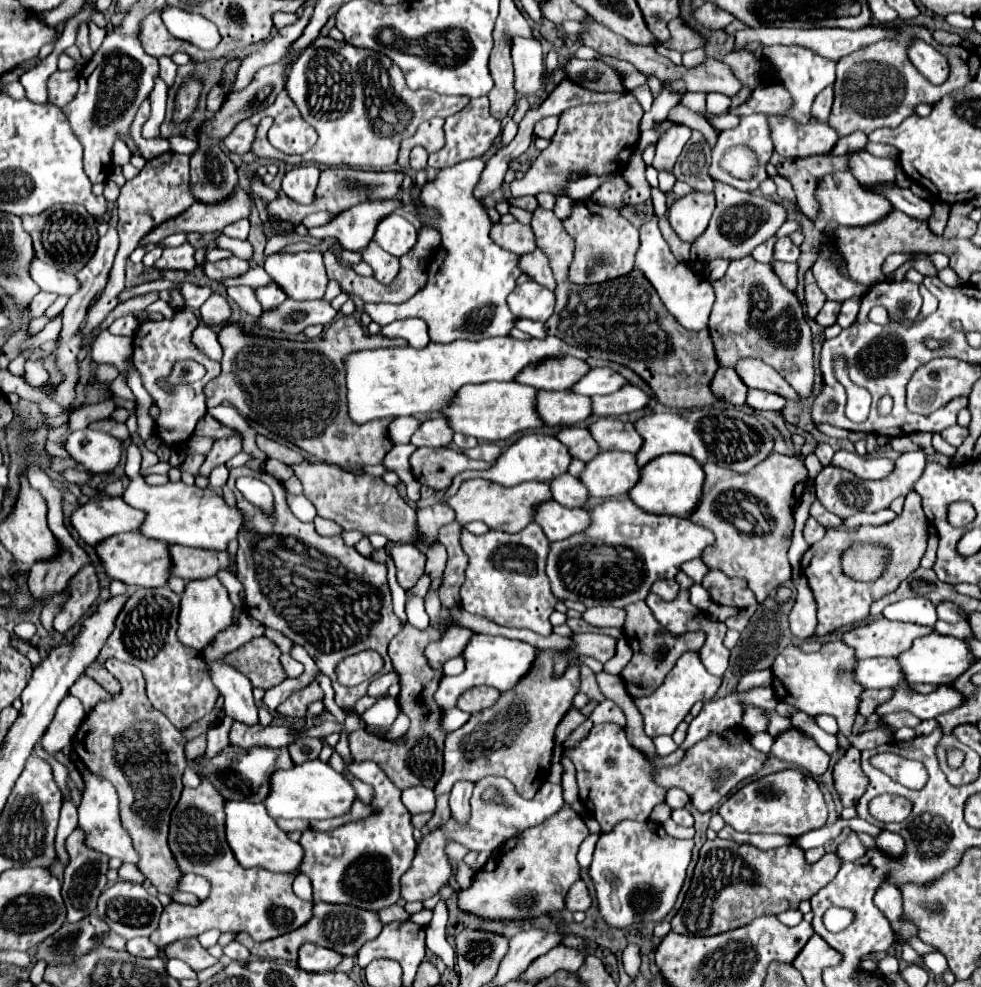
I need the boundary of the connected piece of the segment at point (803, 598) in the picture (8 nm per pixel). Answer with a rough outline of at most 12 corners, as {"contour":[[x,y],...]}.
{"contour":[[794,568],[796,602],[790,630],[806,640],[816,634],[816,602],[802,570]]}

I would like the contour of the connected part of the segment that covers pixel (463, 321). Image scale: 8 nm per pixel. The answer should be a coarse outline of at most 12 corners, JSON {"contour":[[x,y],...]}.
{"contour":[[486,158],[420,190],[442,240],[426,286],[366,304],[380,326],[428,324],[432,342],[508,336],[518,254],[488,236],[472,196]]}

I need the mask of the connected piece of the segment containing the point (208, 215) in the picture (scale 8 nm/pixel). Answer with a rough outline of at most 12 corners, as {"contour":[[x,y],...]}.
{"contour":[[240,188],[220,204],[194,202],[180,218],[150,230],[140,246],[174,232],[222,232],[248,218],[252,200]]}

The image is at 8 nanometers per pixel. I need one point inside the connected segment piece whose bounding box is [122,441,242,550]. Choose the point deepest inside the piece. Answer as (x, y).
(178, 514)

